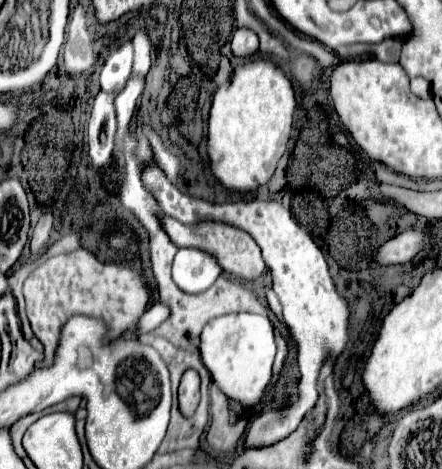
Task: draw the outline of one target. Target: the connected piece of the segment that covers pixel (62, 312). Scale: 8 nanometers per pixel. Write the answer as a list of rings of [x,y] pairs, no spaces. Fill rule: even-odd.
[[[78,250],[60,254],[40,264],[24,282],[26,314],[32,324],[34,336],[44,344],[44,366],[54,364],[54,354],[60,340],[60,330],[72,314],[98,318],[106,324],[104,340],[116,340],[124,330],[134,328],[150,302],[150,288],[144,276],[124,264],[104,264],[92,252]]]

